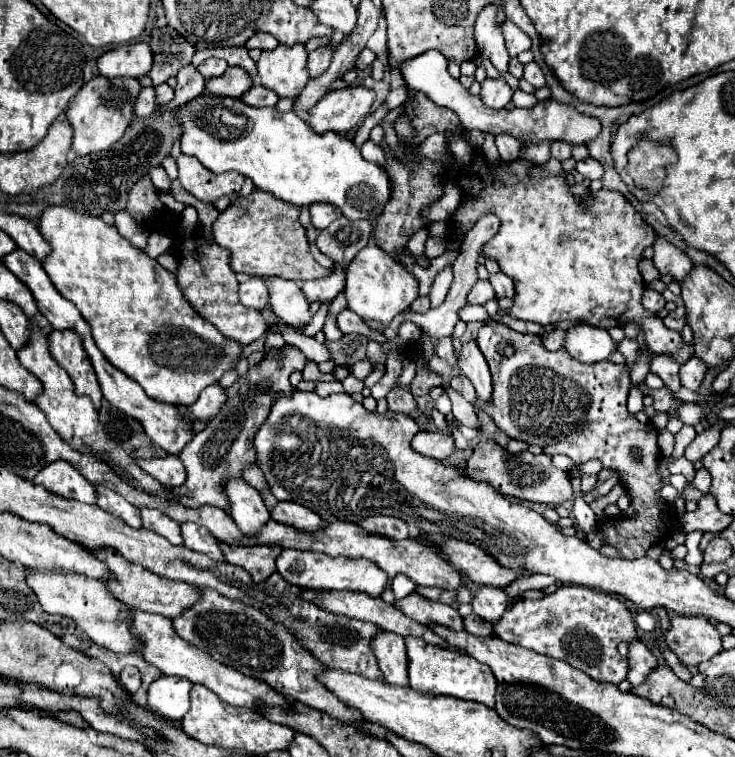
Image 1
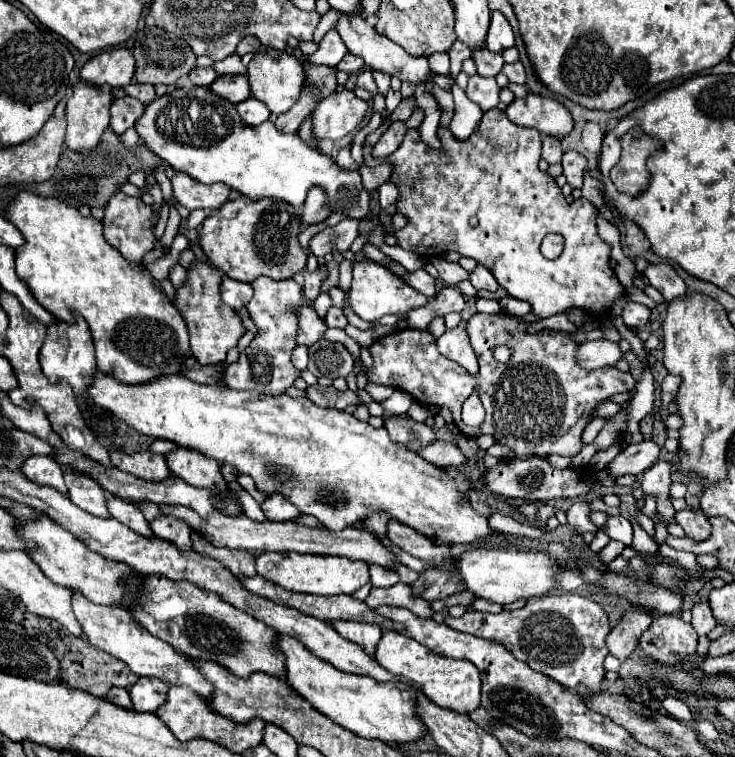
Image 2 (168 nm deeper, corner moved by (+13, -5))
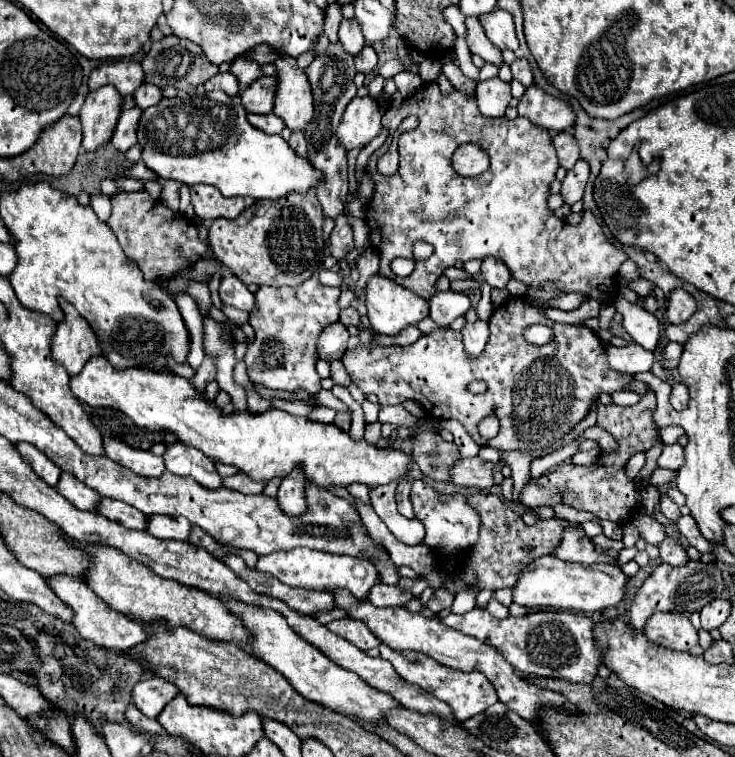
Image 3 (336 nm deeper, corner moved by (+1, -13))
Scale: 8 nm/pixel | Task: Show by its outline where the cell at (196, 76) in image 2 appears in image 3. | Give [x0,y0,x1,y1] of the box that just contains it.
[204,72,240,96]

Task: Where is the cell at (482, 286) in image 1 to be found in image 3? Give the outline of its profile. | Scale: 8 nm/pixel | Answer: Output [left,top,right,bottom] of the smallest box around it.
[430,292,470,328]

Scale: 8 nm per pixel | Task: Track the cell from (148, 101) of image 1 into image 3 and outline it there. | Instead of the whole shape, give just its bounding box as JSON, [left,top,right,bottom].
[112,106,142,152]

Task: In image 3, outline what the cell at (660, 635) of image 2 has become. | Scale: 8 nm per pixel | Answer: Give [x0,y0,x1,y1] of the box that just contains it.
[644,612,698,652]

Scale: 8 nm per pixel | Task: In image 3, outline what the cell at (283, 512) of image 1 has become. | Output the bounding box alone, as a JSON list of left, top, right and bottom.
[278,470,308,518]

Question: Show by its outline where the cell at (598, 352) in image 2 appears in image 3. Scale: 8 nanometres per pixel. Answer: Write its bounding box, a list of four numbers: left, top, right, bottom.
[606,344,654,376]

